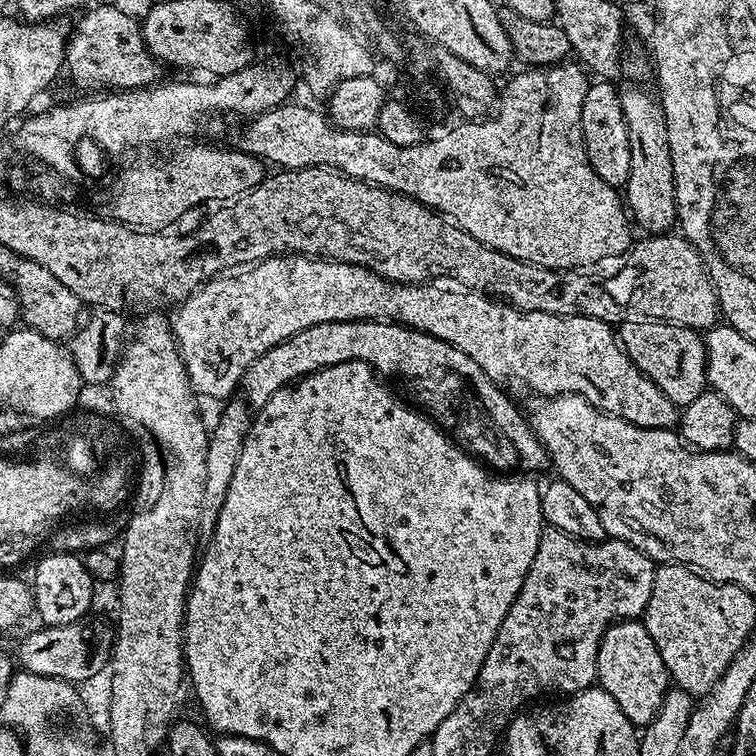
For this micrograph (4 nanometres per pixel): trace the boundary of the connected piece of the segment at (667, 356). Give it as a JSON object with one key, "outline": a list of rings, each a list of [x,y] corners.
{"outline":[[[643,318],[625,320],[619,325],[618,339],[621,348],[635,362],[638,370],[642,370],[649,376],[658,386],[658,390],[662,390],[662,394],[666,394],[666,398],[670,398],[670,402],[676,404],[677,409],[683,410],[690,402],[694,402],[694,398],[698,398],[698,394],[702,394],[709,387],[705,337],[697,329],[687,328],[667,320],[645,320]]]}

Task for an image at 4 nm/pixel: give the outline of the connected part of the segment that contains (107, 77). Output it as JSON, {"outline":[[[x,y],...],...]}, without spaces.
{"outline":[[[104,4],[101,8],[92,8],[80,21],[76,28],[71,29],[68,37],[68,50],[66,53],[66,72],[69,72],[78,83],[88,90],[127,90],[130,88],[150,88],[161,83],[161,61],[157,60],[148,50],[144,42],[144,32],[139,19],[135,20],[128,12],[120,8],[111,8]]]}

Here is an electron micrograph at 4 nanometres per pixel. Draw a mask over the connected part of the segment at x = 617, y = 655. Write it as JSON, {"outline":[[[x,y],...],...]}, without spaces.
{"outline":[[[636,618],[615,621],[604,631],[598,646],[596,679],[634,726],[646,726],[656,717],[670,687],[662,654],[658,654],[658,646],[654,646],[654,638],[650,638],[646,626]]]}

